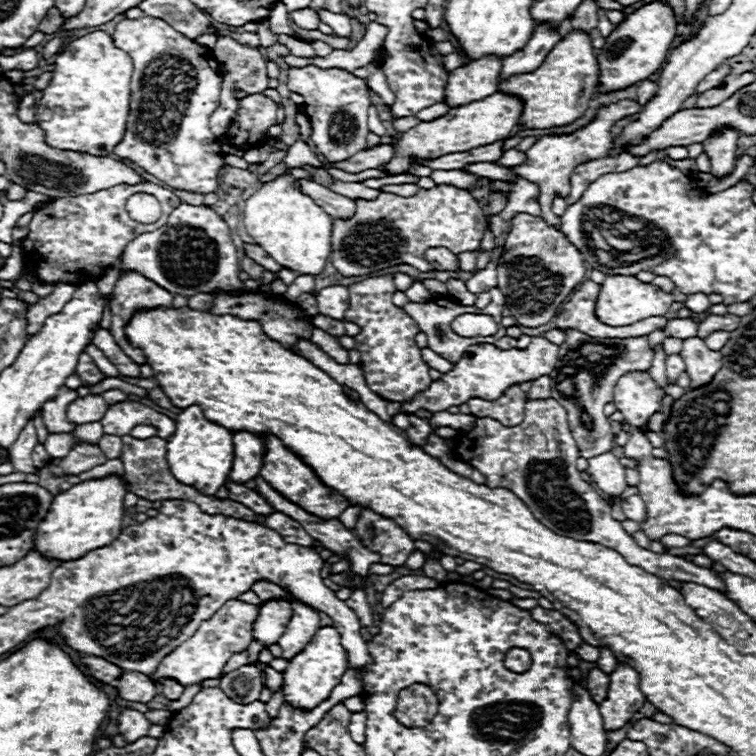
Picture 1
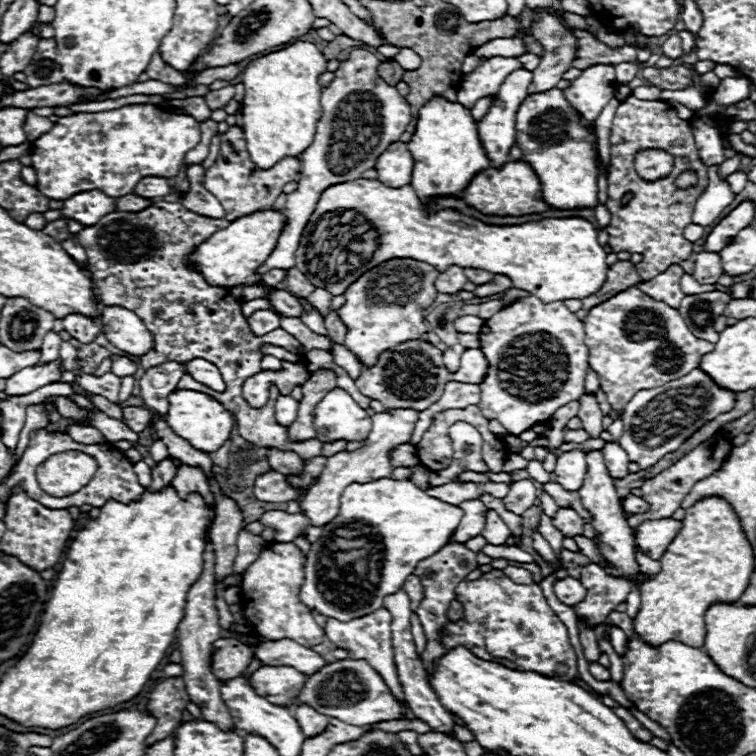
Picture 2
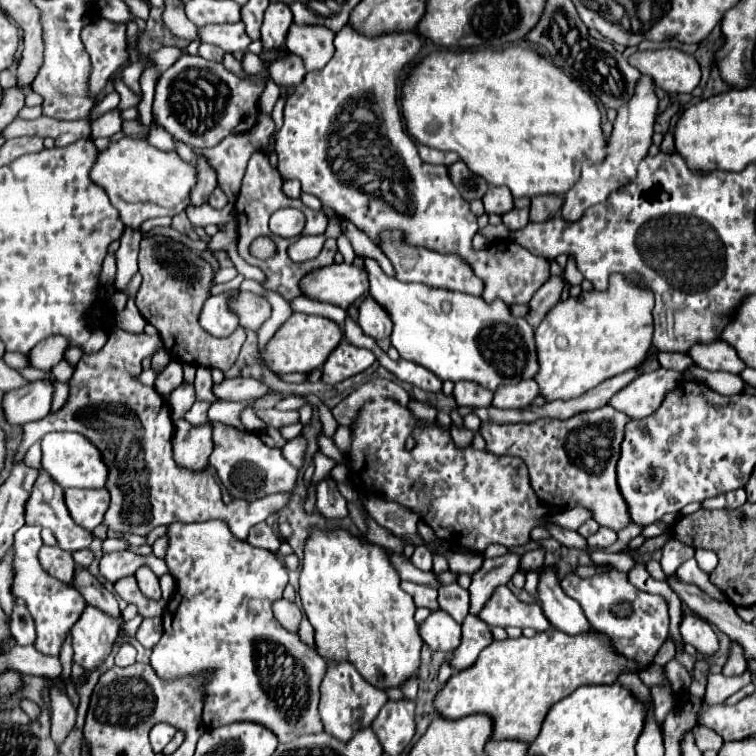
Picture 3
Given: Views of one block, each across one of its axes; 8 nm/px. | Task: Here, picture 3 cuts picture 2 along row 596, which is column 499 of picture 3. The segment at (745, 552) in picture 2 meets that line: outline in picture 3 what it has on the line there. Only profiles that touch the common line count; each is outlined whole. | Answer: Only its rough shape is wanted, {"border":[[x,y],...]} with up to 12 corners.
{"border":[[596,630],[506,638],[434,708],[532,742],[582,684],[640,672]]}

